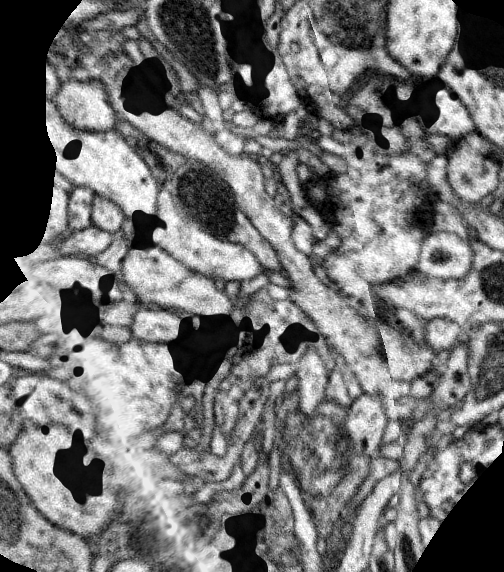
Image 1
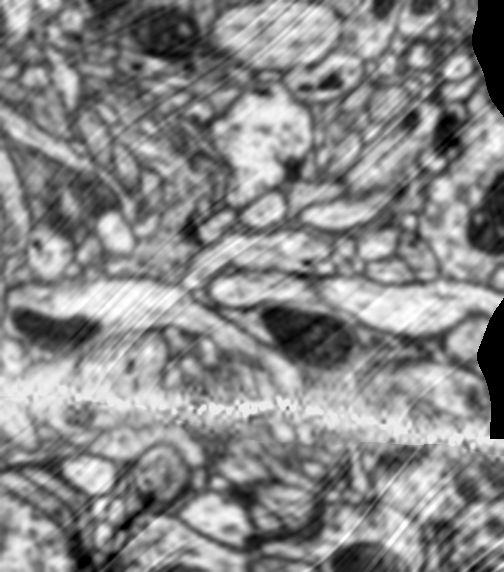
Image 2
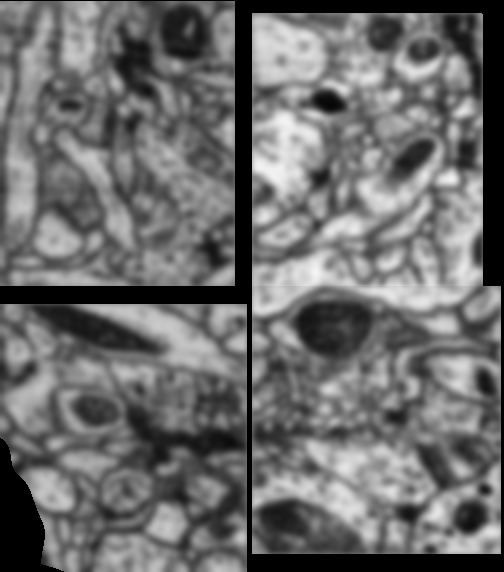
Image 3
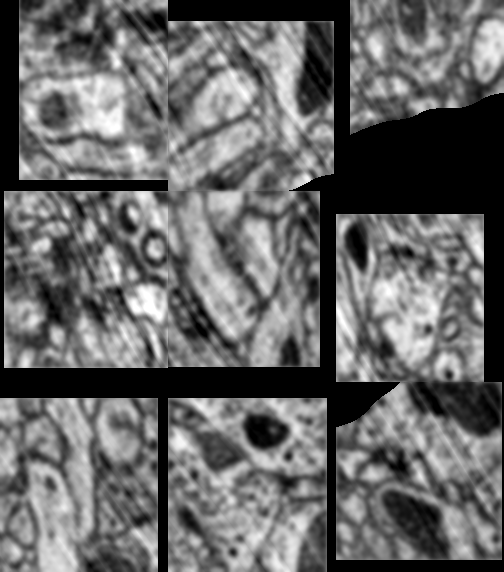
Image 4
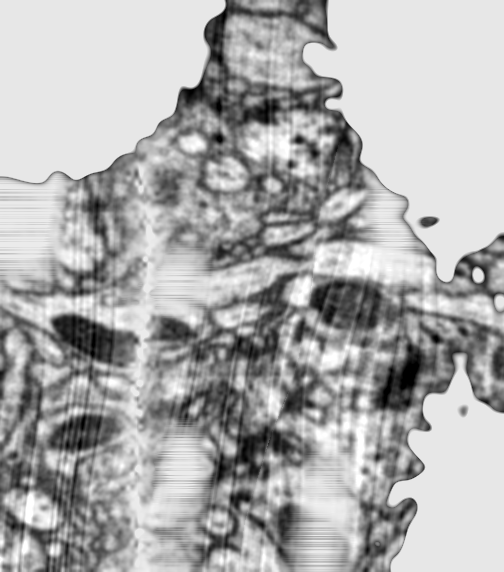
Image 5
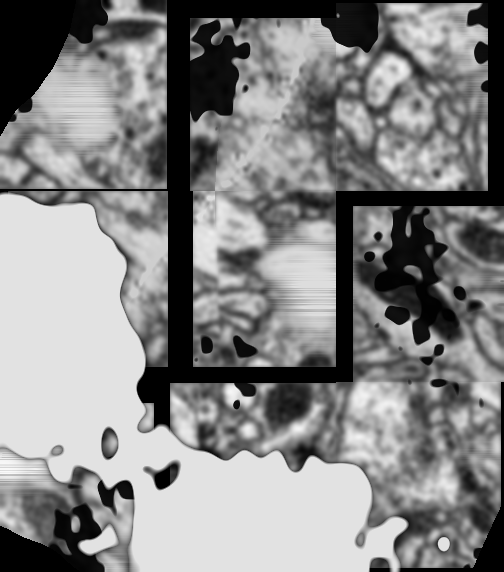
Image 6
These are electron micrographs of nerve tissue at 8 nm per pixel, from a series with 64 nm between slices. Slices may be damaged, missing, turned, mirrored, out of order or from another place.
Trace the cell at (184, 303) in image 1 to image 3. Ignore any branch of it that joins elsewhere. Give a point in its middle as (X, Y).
(258, 285)

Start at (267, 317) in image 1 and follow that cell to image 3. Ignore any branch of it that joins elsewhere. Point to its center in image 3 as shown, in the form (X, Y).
(205, 198)

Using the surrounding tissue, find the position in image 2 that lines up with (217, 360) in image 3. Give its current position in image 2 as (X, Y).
(189, 311)

